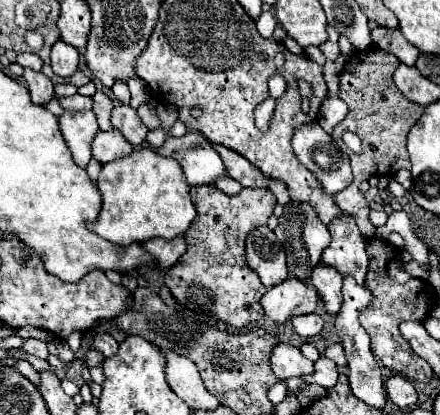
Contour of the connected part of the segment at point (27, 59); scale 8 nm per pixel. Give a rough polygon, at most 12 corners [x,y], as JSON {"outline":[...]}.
{"outline":[[19,53],[17,63],[41,71],[41,57],[35,53]]}

